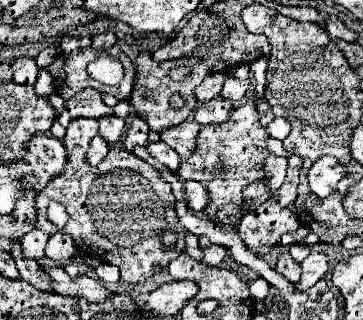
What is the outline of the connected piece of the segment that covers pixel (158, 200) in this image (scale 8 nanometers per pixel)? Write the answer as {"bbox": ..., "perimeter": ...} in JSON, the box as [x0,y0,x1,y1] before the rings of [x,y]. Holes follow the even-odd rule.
{"bbox":[37,119,187,283],"perimeter":[[[75,119],[67,127],[63,143],[67,155],[75,163],[67,163],[63,173],[55,175],[37,195],[37,227],[49,235],[57,233],[57,227],[47,219],[47,205],[49,201],[65,205],[69,221],[63,227],[63,233],[75,241],[75,247],[85,255],[99,257],[103,263],[117,265],[121,269],[121,281],[143,283],[181,255],[185,249],[183,235],[187,229],[177,219],[175,197],[167,181],[163,181],[157,169],[134,153],[110,149],[105,161],[101,161],[97,167],[81,163],[85,161],[95,129],[99,129],[95,119]],[[167,229],[177,231],[177,243],[171,247],[163,245],[163,233]]]}

